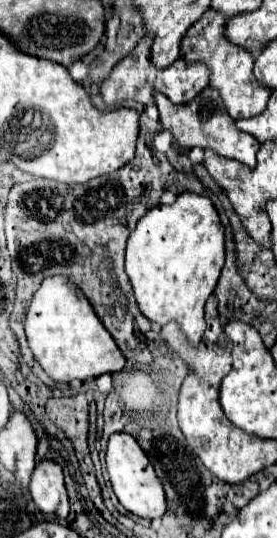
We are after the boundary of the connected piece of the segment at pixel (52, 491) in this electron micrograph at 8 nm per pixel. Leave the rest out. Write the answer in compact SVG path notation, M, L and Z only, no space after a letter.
M42 461L36 465L32 473L32 483L30 483L30 495L36 507L44 515L56 515L58 519L66 519L70 505L68 505L68 495L64 487L64 475L60 465L52 461Z

